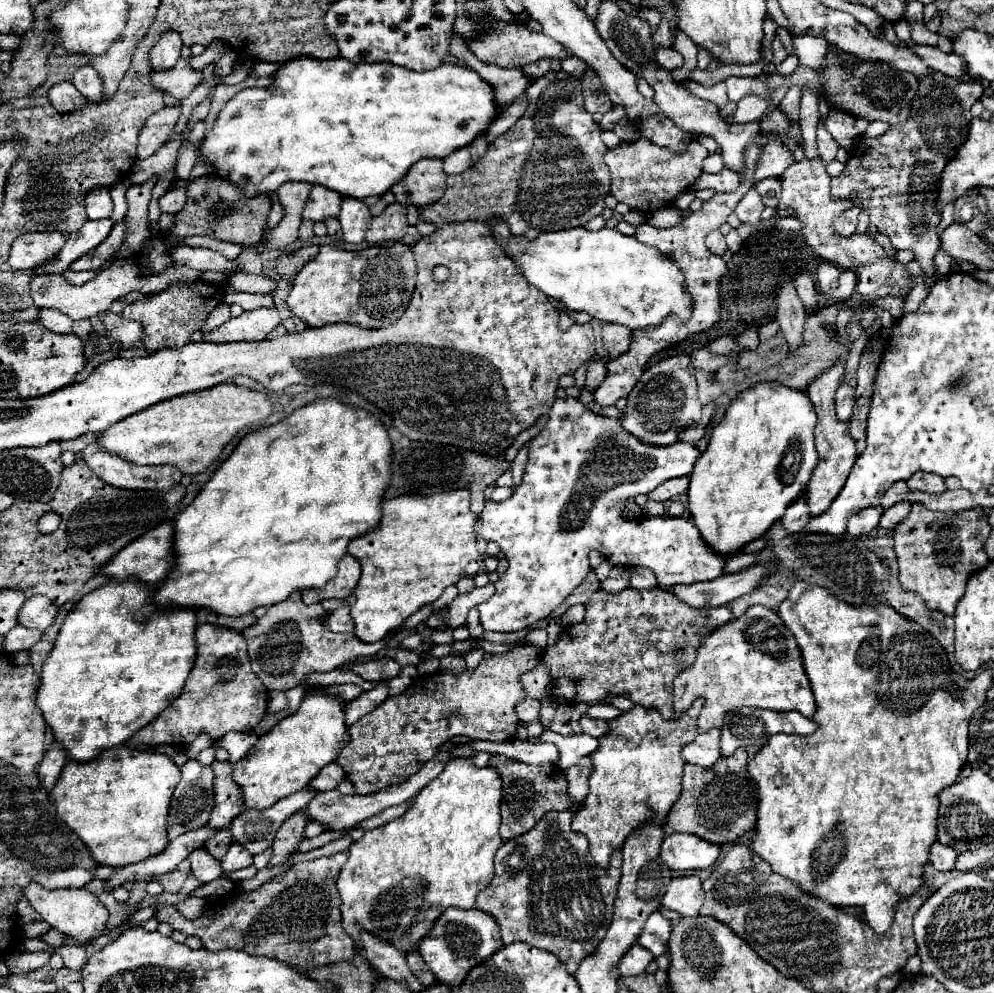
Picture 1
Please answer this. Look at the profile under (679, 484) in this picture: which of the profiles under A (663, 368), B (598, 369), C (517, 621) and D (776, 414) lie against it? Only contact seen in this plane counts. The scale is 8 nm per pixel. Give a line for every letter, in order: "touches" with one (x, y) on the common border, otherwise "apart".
A: apart
B: apart
C: touches (666, 480)
D: touches (688, 483)

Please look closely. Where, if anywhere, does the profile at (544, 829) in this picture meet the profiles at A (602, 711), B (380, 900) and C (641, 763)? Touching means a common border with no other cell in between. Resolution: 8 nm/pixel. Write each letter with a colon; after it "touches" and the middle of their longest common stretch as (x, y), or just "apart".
A: apart
B: touches (493, 875)
C: touches (588, 845)

